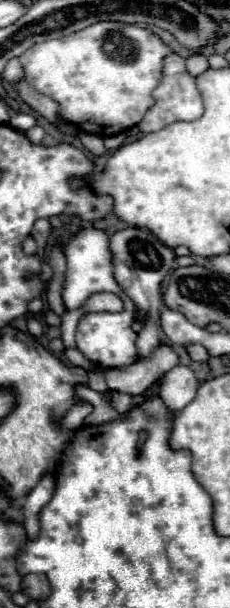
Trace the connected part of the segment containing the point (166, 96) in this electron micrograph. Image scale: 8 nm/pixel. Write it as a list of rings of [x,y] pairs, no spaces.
[[[170,54],[164,60],[164,78],[154,90],[154,100],[156,100],[154,108],[150,108],[150,112],[146,112],[144,120],[138,124],[138,130],[142,134],[156,132],[178,120],[196,120],[202,116],[204,104],[202,104],[200,90],[194,90],[194,76],[190,76],[188,70],[178,70],[178,54]]]

